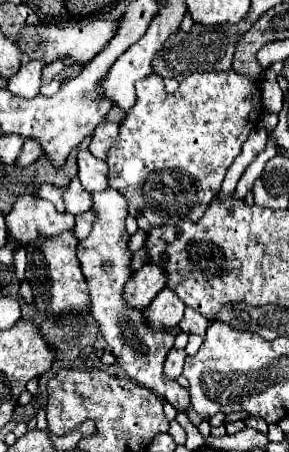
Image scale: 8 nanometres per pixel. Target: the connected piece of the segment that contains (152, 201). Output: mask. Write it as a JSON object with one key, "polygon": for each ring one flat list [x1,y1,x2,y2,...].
{"polygon":[[224,71,224,73,194,73,192,77,184,79,180,83,180,87,174,91,174,93,166,93,164,89,164,83,158,75,150,75,142,81,136,83,136,105,126,113,126,119,120,123,120,137,116,139,116,143,110,147,108,155,106,155,106,165,108,165,108,185,112,189,118,189,126,201,128,201,128,213,138,221,138,227,142,231,148,231,152,225,176,225,180,221,190,221,190,223,196,223,206,207,210,205,212,197,220,191,220,185,224,181,224,175,228,171,228,167,232,165,232,161,240,155,240,149,242,149,242,143,244,143,244,137,248,137,248,133,252,131,254,127,254,119,258,117,256,113,262,111,262,91,260,91,260,81,252,81,250,77,244,77,244,75,238,75,236,71]]}

